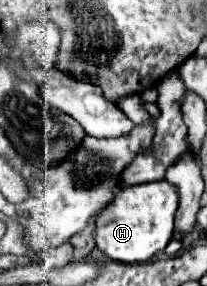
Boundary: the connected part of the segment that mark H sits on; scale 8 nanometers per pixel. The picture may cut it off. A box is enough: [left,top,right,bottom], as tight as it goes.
[96,181,178,263]

